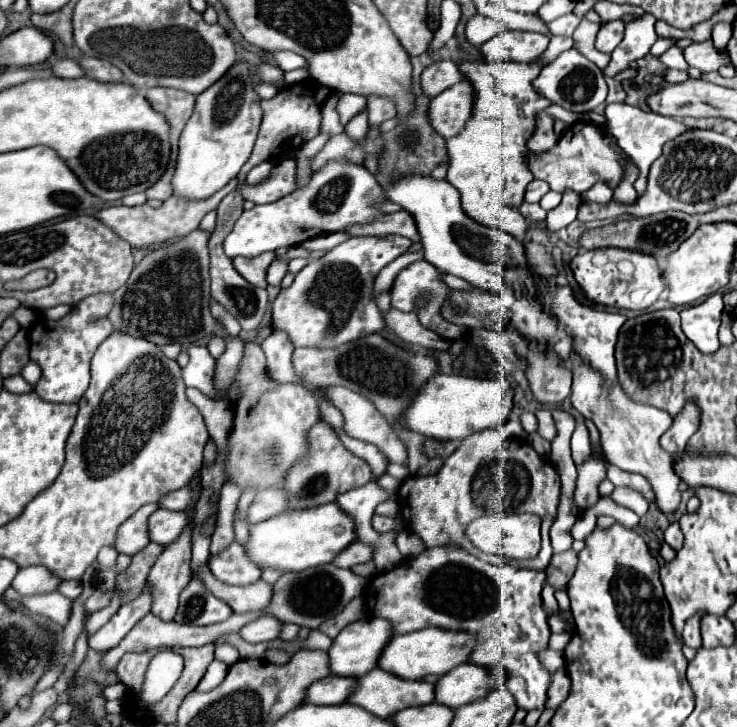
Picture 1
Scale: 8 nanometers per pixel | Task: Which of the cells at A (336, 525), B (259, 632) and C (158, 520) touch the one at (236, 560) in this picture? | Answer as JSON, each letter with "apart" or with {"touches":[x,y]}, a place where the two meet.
{"A":{"touches":[249,558]},"B":"apart","C":"apart"}

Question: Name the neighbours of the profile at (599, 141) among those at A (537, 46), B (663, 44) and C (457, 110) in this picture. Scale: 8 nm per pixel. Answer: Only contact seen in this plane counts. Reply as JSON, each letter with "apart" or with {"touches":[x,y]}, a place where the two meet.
{"A":"apart","B":"apart","C":"apart"}

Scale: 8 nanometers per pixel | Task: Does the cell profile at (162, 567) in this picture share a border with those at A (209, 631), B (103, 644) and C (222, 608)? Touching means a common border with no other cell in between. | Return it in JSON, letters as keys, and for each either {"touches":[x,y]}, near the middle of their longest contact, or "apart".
{"A":{"touches":[161,618]},"B":{"touches":[151,599]},"C":{"touches":[179,596]}}

